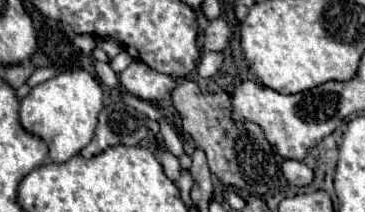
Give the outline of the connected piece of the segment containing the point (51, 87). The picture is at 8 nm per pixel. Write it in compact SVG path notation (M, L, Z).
M68 70L32 88L20 104L20 122L28 132L40 136L48 144L50 160L60 164L90 144L102 110L102 100L104 92L92 74L86 70Z

